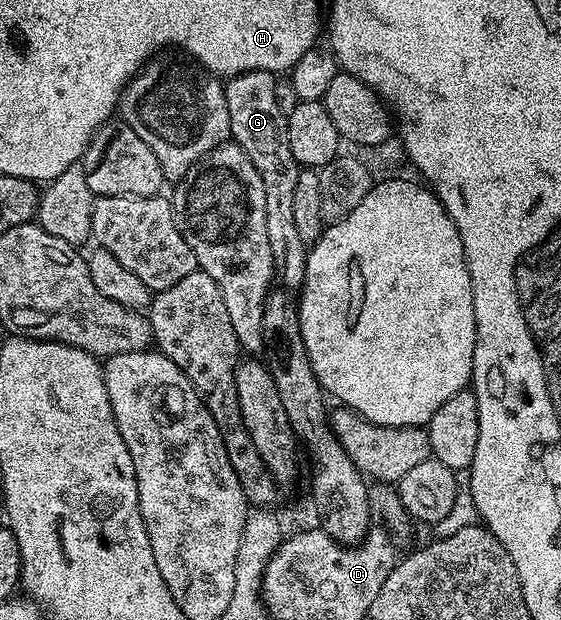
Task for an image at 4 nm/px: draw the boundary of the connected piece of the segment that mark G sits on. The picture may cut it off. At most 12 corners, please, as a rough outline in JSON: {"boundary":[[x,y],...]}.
{"boundary":[[272,71],[225,80],[230,139],[264,181],[276,279],[301,288],[308,245]]}

